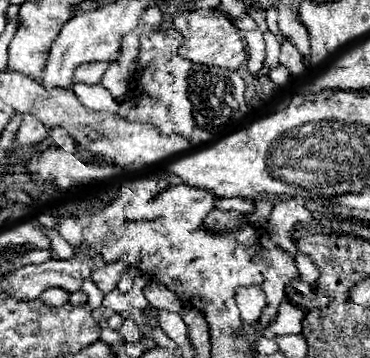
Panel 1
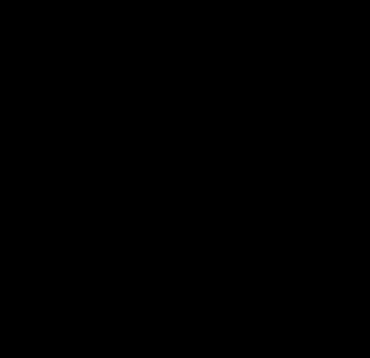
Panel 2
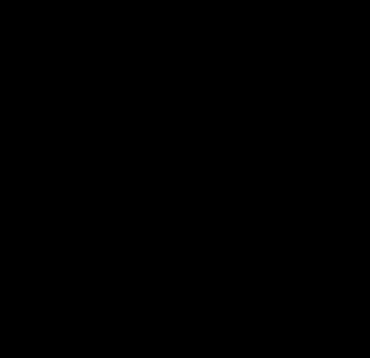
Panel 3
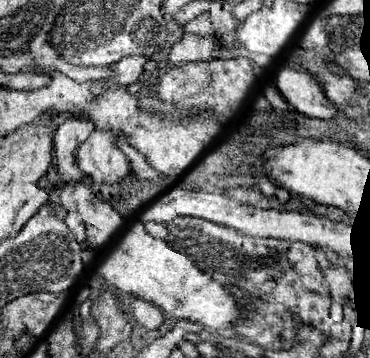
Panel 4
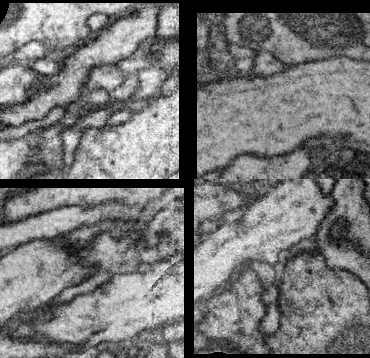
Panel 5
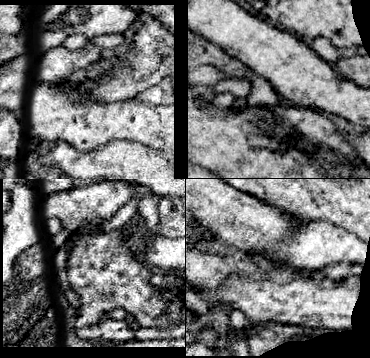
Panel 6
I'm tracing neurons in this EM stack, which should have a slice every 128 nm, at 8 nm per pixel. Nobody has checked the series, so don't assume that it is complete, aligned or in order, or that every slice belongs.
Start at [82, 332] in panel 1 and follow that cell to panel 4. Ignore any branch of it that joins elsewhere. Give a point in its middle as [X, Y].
[251, 273]

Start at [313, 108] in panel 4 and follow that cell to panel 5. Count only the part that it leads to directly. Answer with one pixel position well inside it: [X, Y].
[10, 86]

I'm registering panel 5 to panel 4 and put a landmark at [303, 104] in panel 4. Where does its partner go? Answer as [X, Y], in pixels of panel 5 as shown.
[44, 91]

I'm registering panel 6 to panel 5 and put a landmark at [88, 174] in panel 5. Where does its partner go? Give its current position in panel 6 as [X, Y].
[264, 158]

